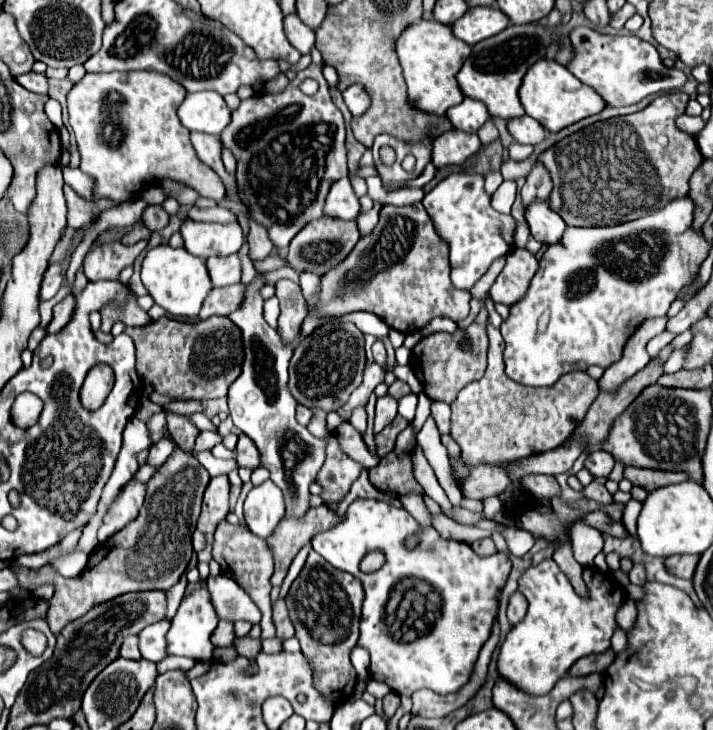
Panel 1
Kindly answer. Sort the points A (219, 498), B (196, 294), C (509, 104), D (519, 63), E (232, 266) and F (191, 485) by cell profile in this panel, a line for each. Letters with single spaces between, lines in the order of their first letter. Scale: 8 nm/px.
A
B
C D
E
F

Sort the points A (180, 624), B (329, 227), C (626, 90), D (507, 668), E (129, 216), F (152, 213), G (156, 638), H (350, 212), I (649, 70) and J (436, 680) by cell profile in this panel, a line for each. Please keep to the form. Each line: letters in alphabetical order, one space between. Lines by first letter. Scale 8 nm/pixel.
A
B
C I
D
E
F
G
H
J

